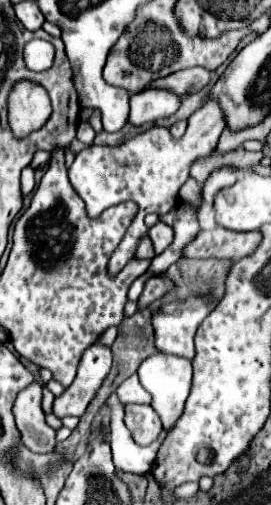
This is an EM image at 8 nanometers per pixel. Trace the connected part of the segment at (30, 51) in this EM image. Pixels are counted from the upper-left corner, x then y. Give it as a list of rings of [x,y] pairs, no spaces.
[[[32,39],[24,47],[24,61],[26,67],[32,71],[44,71],[54,61],[54,47],[48,41]]]

